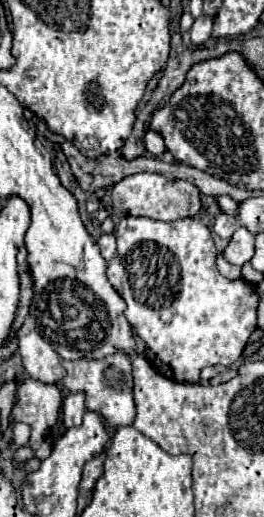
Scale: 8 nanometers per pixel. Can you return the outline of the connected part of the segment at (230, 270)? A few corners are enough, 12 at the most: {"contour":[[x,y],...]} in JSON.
{"contour":[[217,253],[219,273],[227,279],[239,279],[241,267],[227,263]]}

